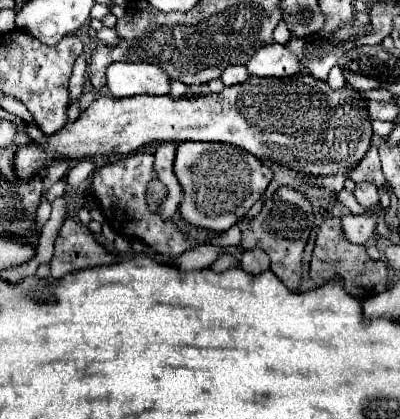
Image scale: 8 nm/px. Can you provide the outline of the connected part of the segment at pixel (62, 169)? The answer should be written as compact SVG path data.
M68 159L54 161L54 163L48 167L48 175L42 179L44 189L48 191L48 189L52 187L52 183L56 183L58 179L62 179L62 177L68 173L68 169L70 169L70 167L72 167L72 161L68 161Z

